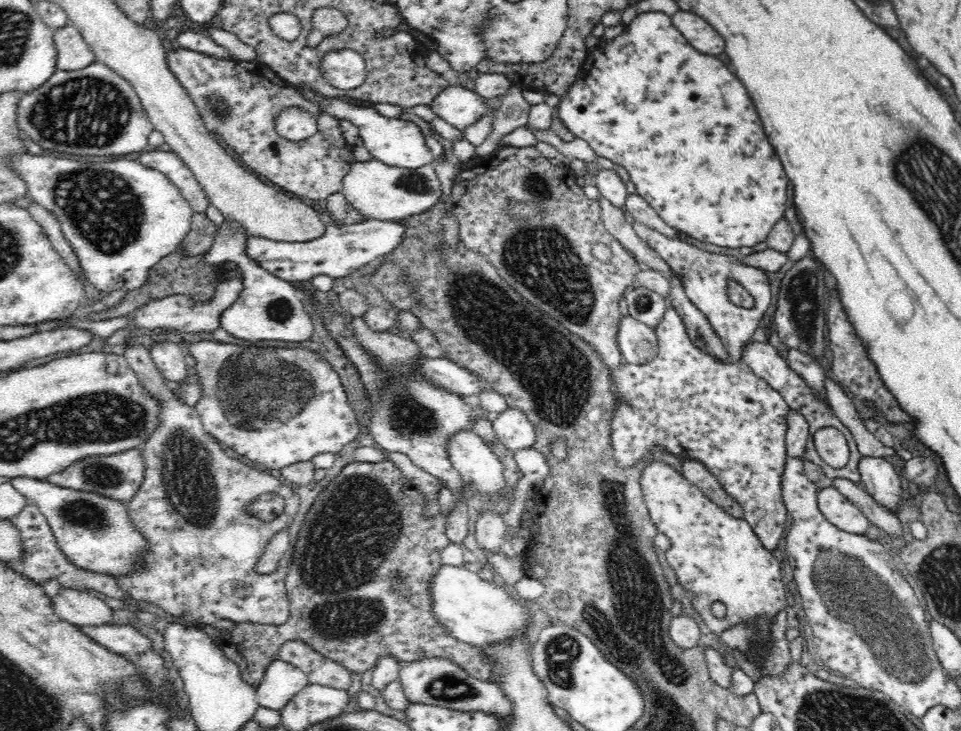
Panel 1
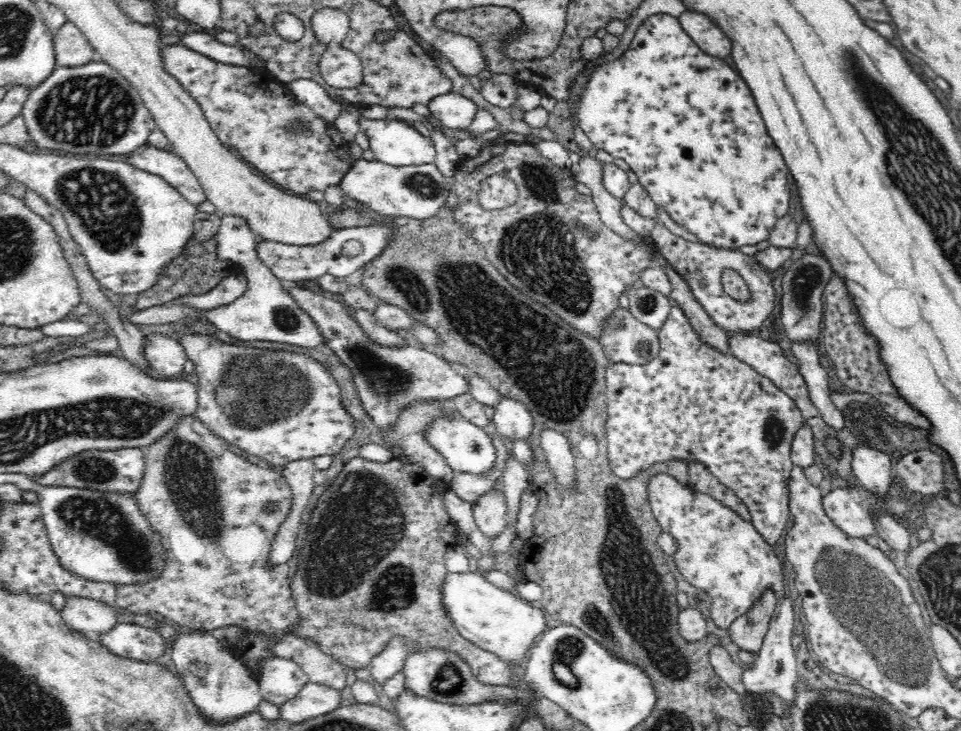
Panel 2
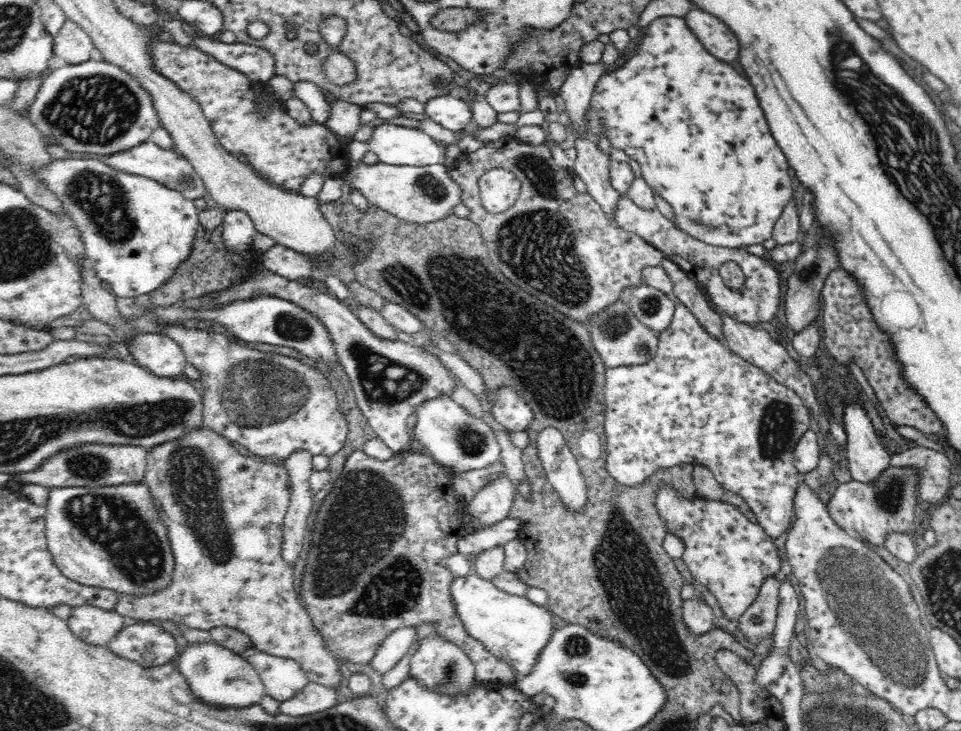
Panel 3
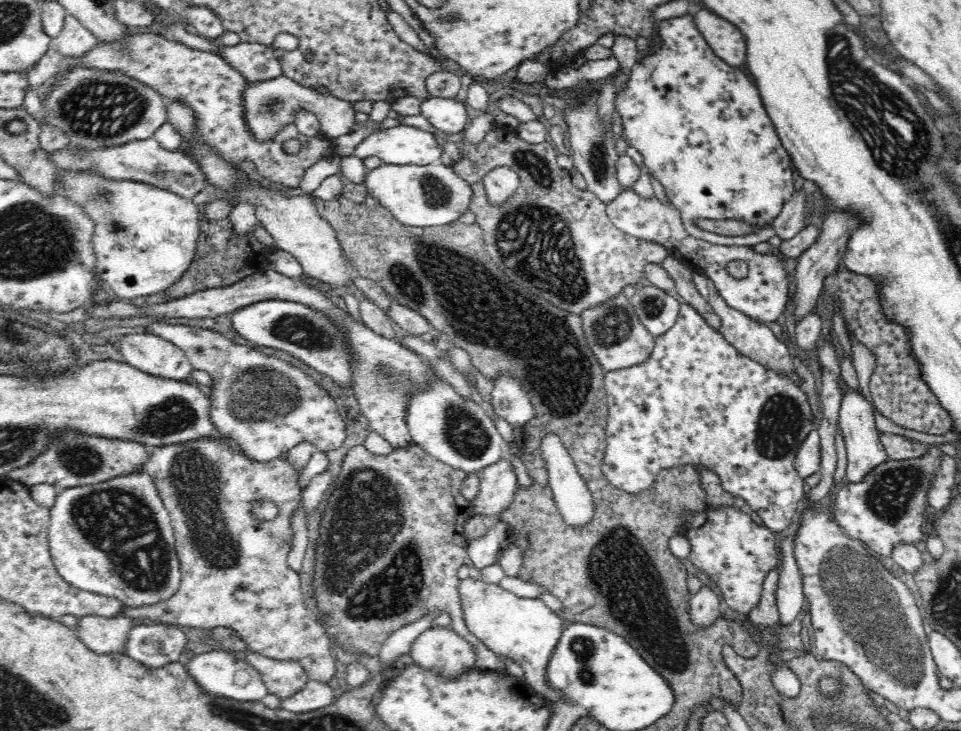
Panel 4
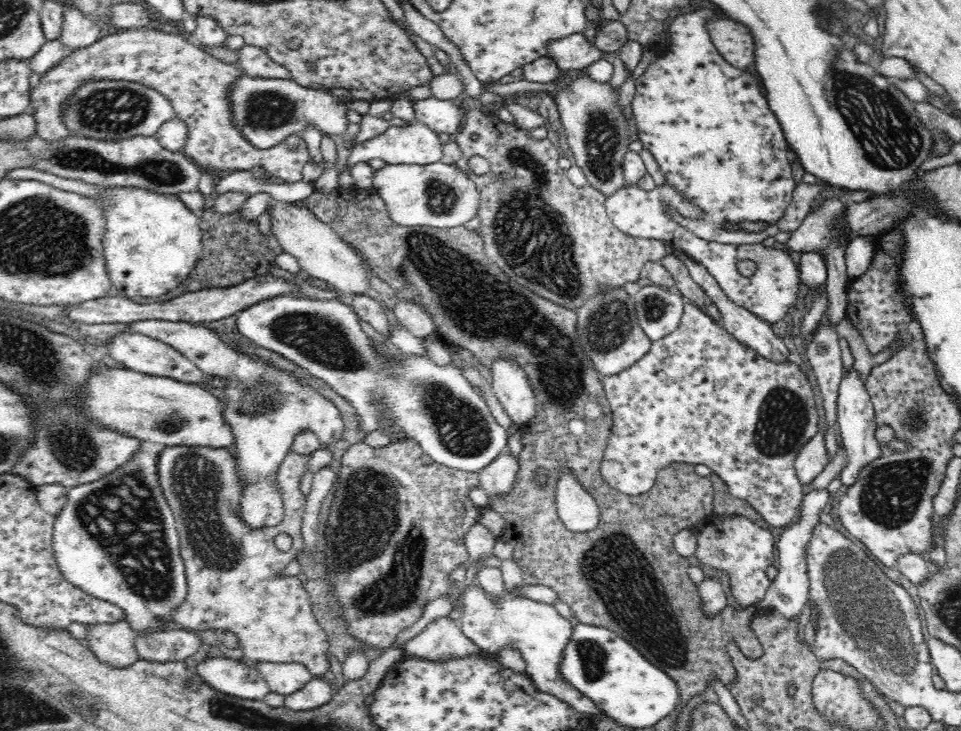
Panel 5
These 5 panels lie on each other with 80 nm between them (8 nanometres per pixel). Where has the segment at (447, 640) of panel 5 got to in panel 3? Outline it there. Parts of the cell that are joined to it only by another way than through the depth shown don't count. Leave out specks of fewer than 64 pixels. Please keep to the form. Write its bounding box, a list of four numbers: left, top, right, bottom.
[408,635,478,697]

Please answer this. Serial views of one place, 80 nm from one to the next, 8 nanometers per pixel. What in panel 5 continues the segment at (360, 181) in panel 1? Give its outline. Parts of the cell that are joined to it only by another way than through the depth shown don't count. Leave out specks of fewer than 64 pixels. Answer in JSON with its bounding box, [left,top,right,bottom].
[372,161,480,227]

